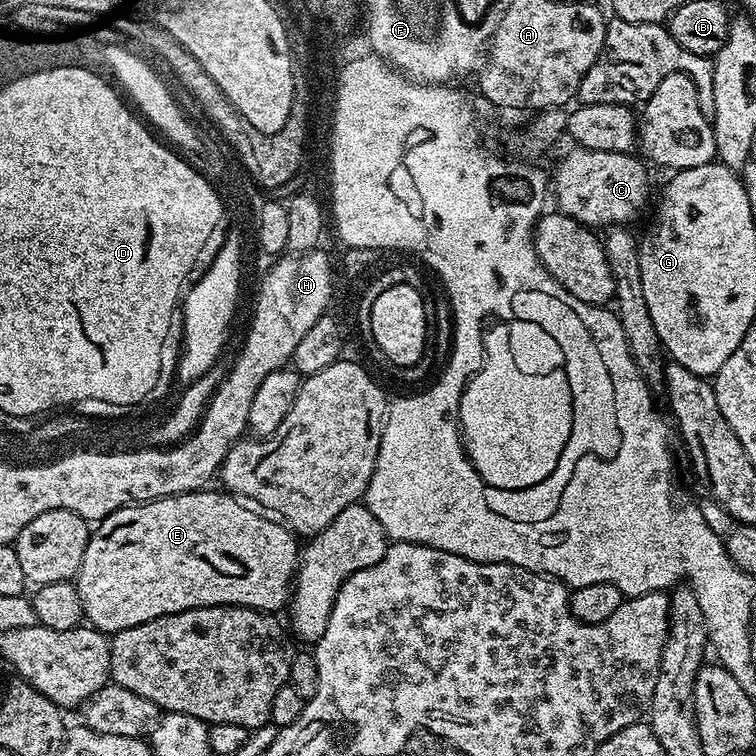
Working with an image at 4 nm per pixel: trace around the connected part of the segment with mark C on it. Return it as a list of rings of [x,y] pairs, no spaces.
[[[576,146],[560,160],[556,177],[551,177],[550,188],[556,191],[555,207],[574,218],[585,228],[607,230],[613,226],[632,226],[644,212],[648,204],[648,172],[643,159],[635,160],[635,155],[627,152],[607,152],[606,150],[586,150]]]

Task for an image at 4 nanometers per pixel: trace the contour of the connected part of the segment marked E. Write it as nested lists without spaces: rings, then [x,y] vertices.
[[[212,490],[184,492],[181,496],[164,496],[160,500],[150,500],[146,504],[130,504],[127,508],[119,508],[118,511],[107,516],[105,520],[99,521],[91,529],[88,545],[86,546],[86,554],[80,563],[79,572],[74,577],[76,589],[82,600],[84,620],[91,627],[97,628],[105,634],[115,634],[126,630],[130,626],[138,626],[142,622],[150,622],[154,618],[162,618],[166,614],[174,614],[191,608],[237,604],[243,608],[256,608],[260,612],[276,614],[279,613],[278,610],[283,604],[285,607],[289,603],[302,551],[301,545],[298,543],[291,527],[285,526],[279,519],[269,518],[263,511],[241,502],[235,495],[229,494],[227,491],[208,491]]]

